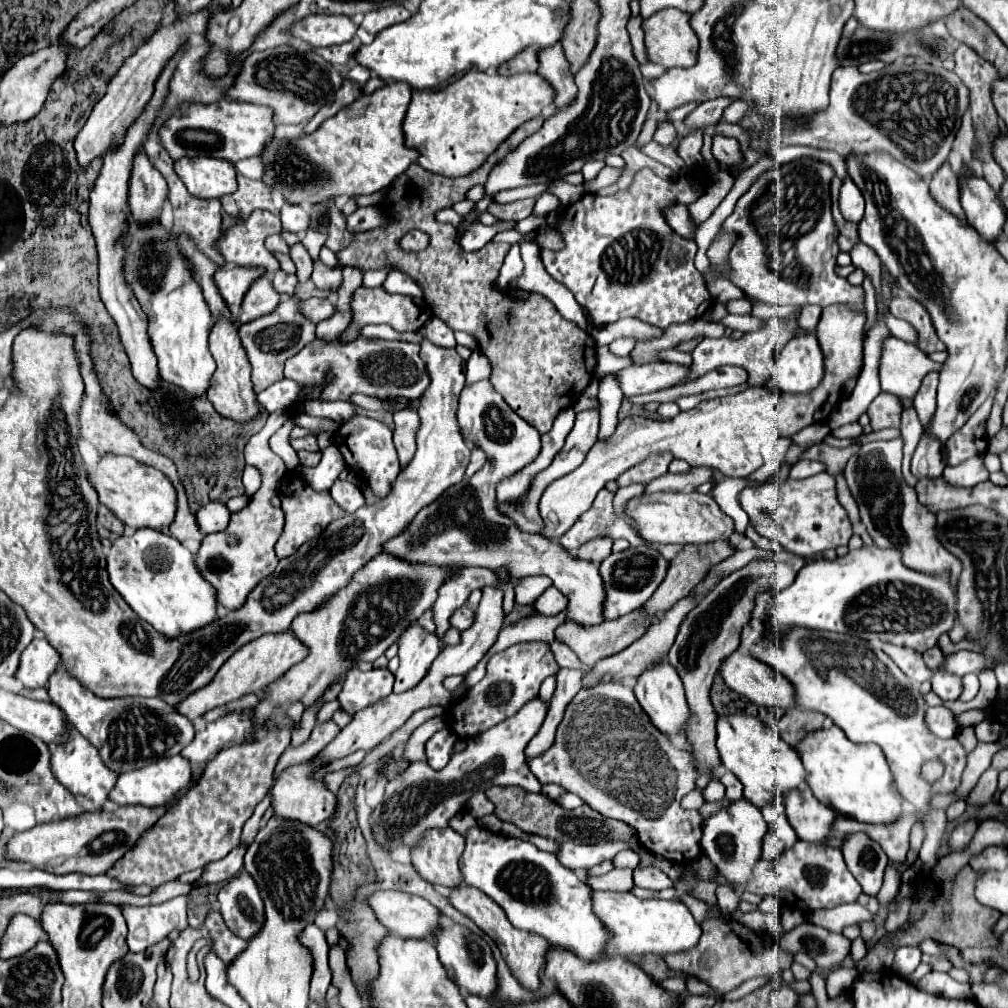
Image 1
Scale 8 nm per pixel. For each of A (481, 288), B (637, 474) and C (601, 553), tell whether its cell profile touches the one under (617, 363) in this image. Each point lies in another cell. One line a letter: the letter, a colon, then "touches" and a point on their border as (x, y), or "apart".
A: touches (595, 363)
B: apart
C: apart

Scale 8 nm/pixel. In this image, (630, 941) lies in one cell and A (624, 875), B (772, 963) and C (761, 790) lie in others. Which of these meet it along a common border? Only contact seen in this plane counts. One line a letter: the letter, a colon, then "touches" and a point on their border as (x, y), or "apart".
A: touches (612, 890)
B: touches (690, 948)
C: apart

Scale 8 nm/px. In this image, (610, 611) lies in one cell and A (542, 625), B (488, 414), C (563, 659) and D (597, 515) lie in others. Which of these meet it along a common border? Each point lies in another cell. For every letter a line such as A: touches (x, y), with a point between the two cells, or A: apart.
A: apart
B: touches (604, 591)
C: apart
D: touches (638, 546)

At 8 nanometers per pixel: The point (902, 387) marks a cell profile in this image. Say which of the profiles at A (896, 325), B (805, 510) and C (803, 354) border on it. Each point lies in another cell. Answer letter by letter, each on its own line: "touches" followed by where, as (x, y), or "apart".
A: touches (904, 340)
B: apart
C: apart

